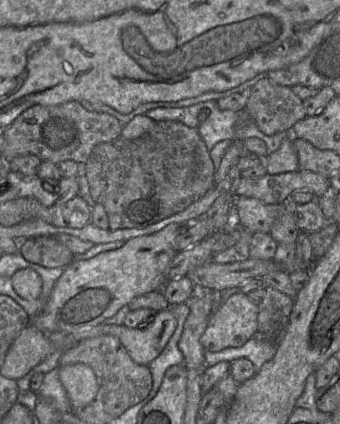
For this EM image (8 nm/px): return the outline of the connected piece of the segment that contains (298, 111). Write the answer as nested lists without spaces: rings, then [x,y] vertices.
[[[257,75],[232,91],[235,93],[231,96],[217,100],[220,109],[234,112],[246,110],[264,135],[291,133],[294,125],[307,117],[304,101],[293,92],[292,88],[274,83],[266,75]]]

